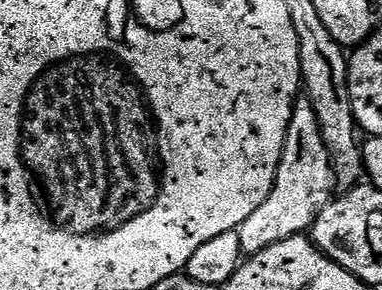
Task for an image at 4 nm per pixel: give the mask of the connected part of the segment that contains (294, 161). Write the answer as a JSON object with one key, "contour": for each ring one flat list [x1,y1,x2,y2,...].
{"contour":[[299,96,294,100,292,120,288,124,288,136,272,192,268,192,268,200,264,200,264,204,260,204,260,208,256,208,256,212,252,212,252,216,248,216,248,220,244,220,244,224,237,229,243,255,255,254,280,240,292,237,293,234,309,231,314,225,315,216,326,207,335,190,334,169,330,163,328,148,324,144,324,136,320,132,320,120,316,118,316,112,313,111,309,99]]}

